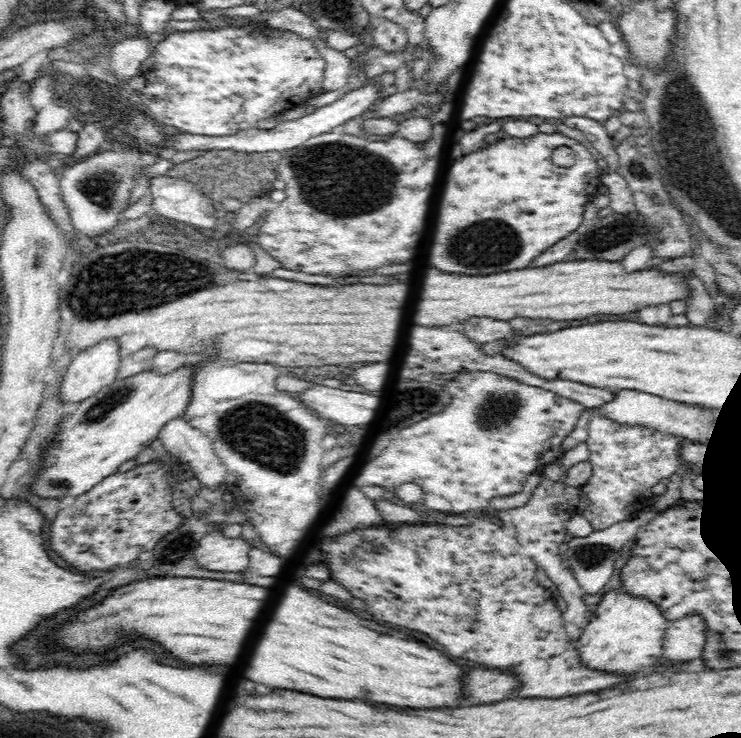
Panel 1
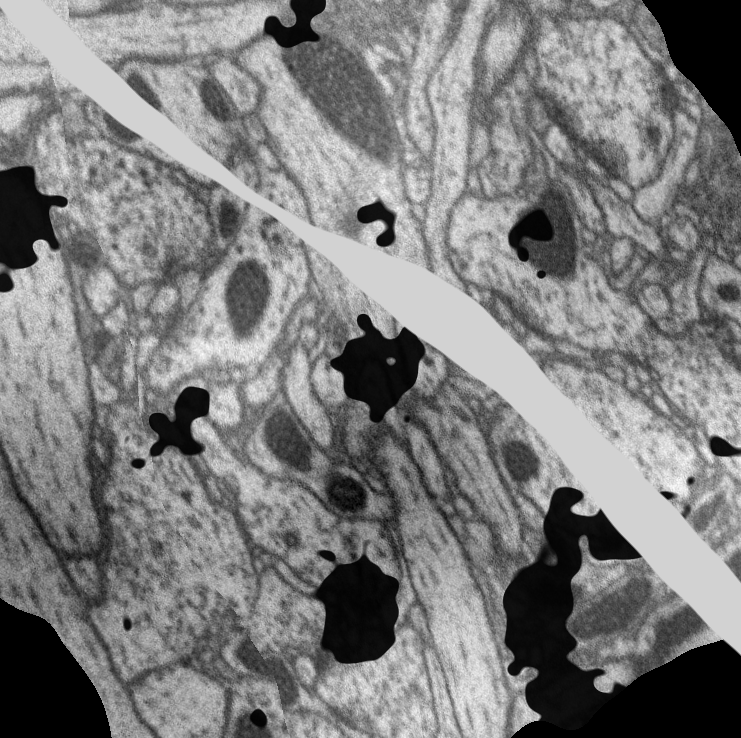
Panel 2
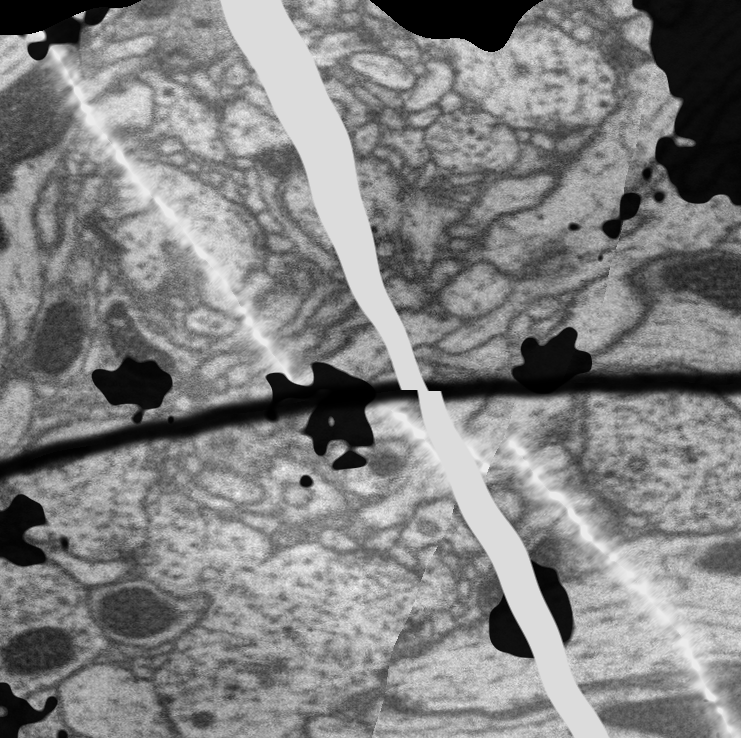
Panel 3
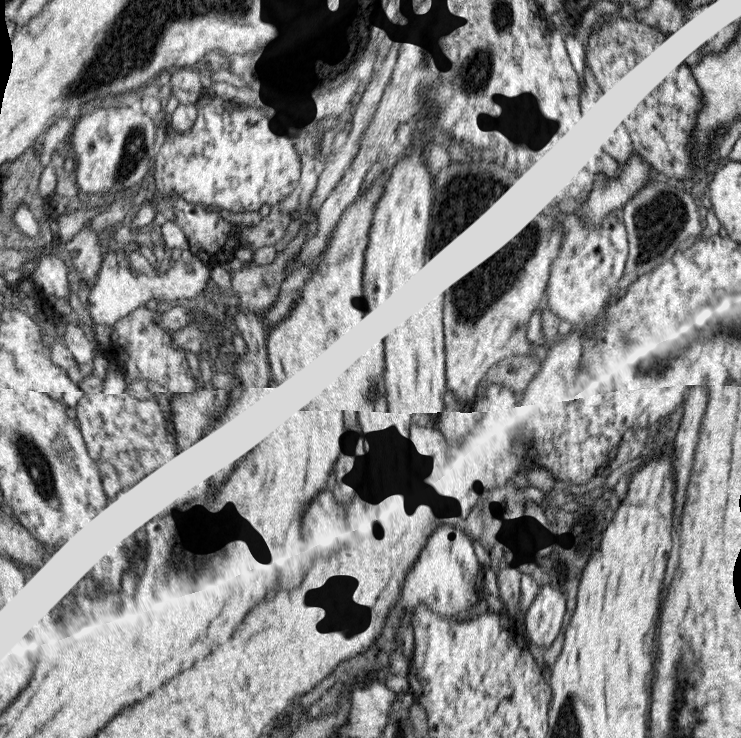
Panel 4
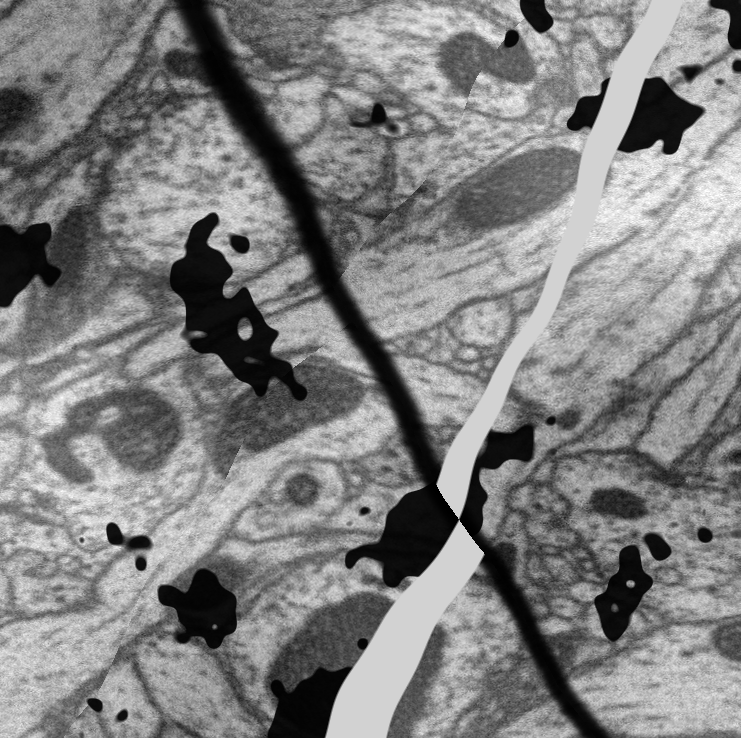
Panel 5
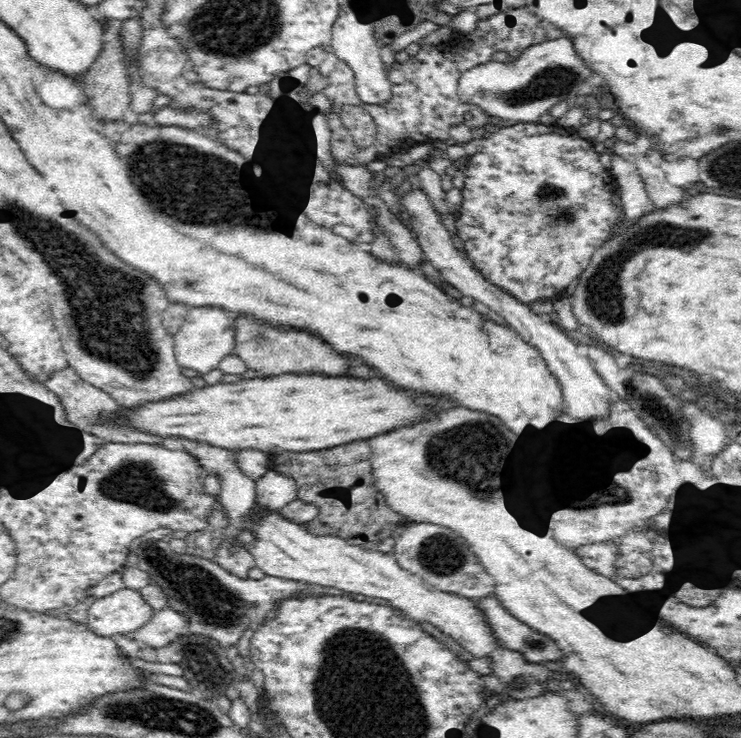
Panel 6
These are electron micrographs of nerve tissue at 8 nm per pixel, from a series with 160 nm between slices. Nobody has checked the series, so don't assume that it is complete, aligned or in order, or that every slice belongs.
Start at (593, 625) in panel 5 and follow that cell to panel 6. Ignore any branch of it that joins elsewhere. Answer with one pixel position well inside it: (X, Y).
(120, 613)

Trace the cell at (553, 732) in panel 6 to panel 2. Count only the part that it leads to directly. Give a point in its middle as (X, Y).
(189, 709)

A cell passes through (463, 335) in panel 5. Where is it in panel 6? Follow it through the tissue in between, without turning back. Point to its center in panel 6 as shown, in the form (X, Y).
(206, 334)

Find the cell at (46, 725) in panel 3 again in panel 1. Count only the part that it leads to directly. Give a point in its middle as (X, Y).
(687, 634)

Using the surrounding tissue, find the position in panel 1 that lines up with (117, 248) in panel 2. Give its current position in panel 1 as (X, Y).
(142, 541)

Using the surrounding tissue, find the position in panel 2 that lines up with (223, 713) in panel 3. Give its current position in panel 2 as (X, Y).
(109, 617)

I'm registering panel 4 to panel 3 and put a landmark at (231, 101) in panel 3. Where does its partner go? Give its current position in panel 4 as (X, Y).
(90, 230)

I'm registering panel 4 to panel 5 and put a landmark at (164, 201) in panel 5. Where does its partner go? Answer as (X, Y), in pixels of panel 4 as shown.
(241, 149)

